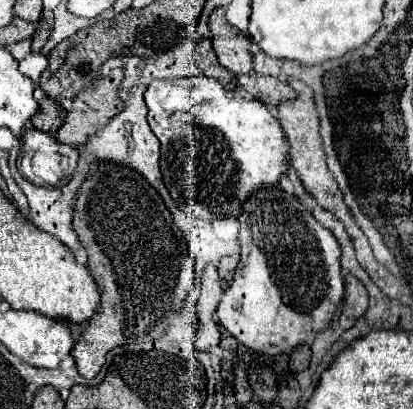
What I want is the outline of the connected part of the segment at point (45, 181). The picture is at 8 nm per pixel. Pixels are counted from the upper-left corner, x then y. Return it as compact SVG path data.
M27 128L19 140L21 150L17 166L27 180L37 186L57 186L67 182L77 162L77 150L73 146L57 144L49 134L37 128Z

